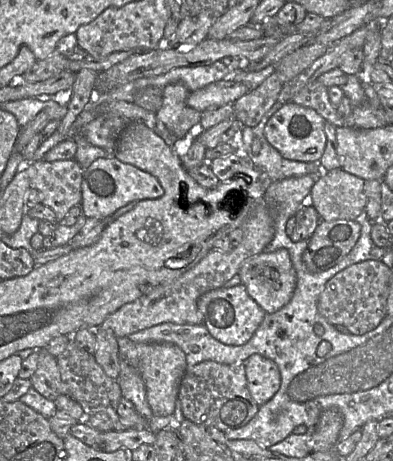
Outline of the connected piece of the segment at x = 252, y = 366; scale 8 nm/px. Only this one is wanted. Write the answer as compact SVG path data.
M259 354L250 356L244 362L247 385L255 402L262 406L279 390L281 374L277 364Z

